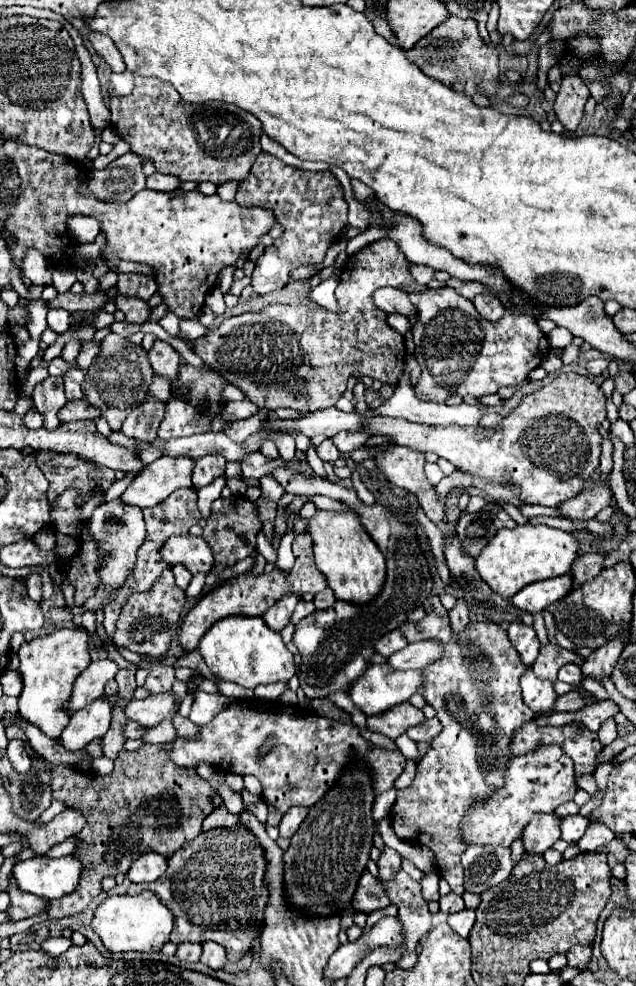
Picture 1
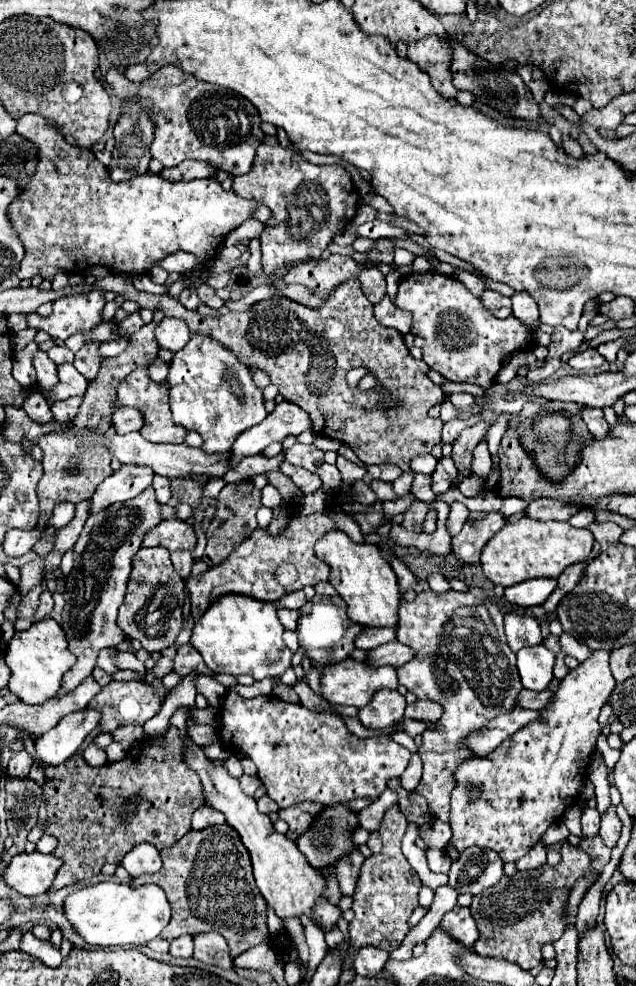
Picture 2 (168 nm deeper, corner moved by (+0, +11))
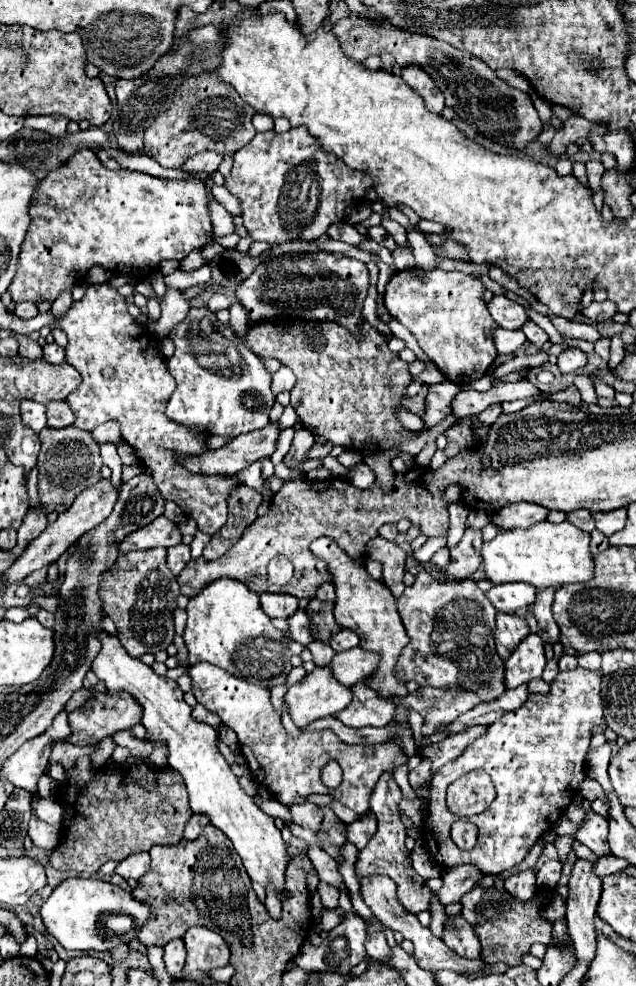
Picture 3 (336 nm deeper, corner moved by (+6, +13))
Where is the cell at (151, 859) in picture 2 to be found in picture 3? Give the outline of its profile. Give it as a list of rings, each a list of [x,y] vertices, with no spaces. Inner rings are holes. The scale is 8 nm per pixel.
[[[130,854],[130,858],[124,858],[116,866],[116,874],[124,880],[128,878],[142,878],[146,870],[150,868],[150,854]]]

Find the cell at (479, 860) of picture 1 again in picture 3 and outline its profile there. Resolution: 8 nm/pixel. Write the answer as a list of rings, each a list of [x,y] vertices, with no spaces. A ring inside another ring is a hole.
[[[474,866],[448,868],[442,876],[444,884],[436,892],[436,898],[444,906],[452,904],[452,902],[460,902],[462,894],[466,894],[466,890],[472,890],[480,878],[482,878],[482,874],[478,874],[478,870],[474,870]]]

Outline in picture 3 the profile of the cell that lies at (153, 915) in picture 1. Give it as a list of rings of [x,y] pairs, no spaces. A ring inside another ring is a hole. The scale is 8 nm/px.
[[[66,878],[42,902],[40,916],[42,916],[46,930],[66,950],[112,950],[114,946],[128,944],[132,938],[138,936],[138,930],[146,924],[146,918],[150,916],[150,908],[142,906],[142,902],[134,900],[130,892],[110,882],[96,880],[96,878]],[[108,914],[132,916],[134,928],[122,936],[114,932],[110,932],[108,936],[108,932],[104,932],[104,926],[102,926],[102,916],[108,916]]]

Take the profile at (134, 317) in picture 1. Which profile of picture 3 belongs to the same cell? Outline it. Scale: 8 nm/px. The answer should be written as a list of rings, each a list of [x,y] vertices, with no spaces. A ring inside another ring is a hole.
[[[286,320],[286,322],[262,322],[262,326],[250,326],[244,340],[260,358],[278,358],[284,366],[288,366],[298,382],[290,390],[290,406],[296,408],[304,428],[312,434],[322,436],[326,442],[334,446],[344,446],[350,450],[370,448],[380,440],[398,440],[406,430],[394,416],[394,408],[400,406],[402,394],[410,384],[408,364],[402,362],[394,352],[388,350],[386,340],[364,320],[364,340],[352,338],[352,334],[338,326],[336,322],[302,322],[302,320]]]

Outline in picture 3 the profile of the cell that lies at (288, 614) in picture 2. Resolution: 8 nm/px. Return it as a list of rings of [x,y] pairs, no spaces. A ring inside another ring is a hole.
[[[298,610],[294,616],[288,618],[288,626],[290,626],[290,634],[296,642],[300,642],[302,646],[308,646],[310,642],[314,642],[314,634],[312,634],[312,622],[310,616],[304,610]]]

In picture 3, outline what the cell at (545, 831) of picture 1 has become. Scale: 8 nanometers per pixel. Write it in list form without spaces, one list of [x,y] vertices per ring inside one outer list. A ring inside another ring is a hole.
[[[524,870],[520,874],[514,874],[506,880],[506,892],[514,896],[518,902],[528,902],[536,894],[536,874],[534,870]]]

